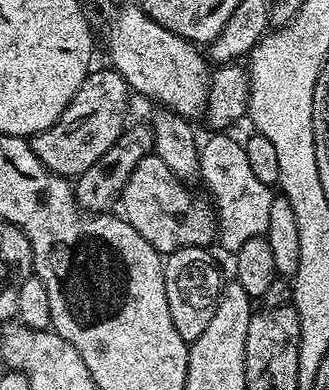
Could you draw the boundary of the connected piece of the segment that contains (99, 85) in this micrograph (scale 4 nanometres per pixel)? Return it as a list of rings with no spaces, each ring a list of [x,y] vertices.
[[[91,70],[80,89],[76,89],[76,97],[68,101],[68,109],[64,109],[64,113],[60,113],[58,120],[48,129],[29,140],[36,157],[40,157],[43,165],[55,175],[80,176],[111,149],[127,126],[126,101],[130,98],[129,88],[118,71],[105,70]]]

